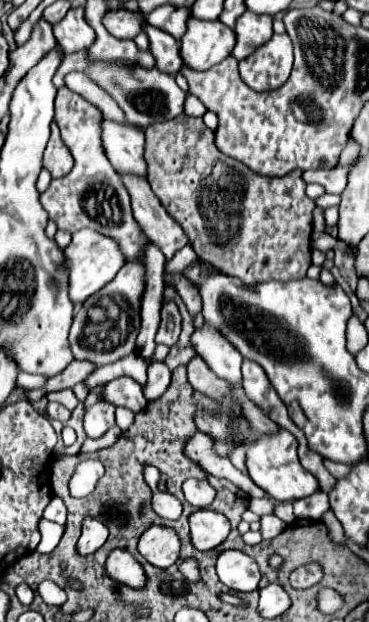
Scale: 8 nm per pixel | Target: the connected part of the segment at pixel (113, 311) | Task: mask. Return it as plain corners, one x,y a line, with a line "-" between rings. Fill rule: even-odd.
137,257
117,273
117,279
113,279
113,283
107,283
101,291
97,291
97,295
91,295
85,303
81,303
69,333
71,353
77,361
89,361
97,367
103,367
135,351
135,339
141,327
143,289
145,289
145,265
141,257

